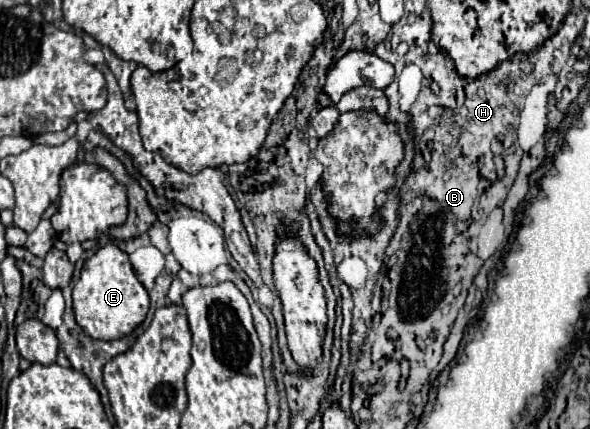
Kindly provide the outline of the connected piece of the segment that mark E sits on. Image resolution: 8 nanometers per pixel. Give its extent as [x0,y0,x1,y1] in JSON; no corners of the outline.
[73,241,149,339]

